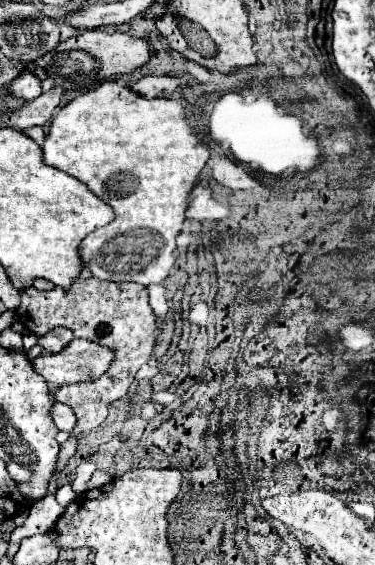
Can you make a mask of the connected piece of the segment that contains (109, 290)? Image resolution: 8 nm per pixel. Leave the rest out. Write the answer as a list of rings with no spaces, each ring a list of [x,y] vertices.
[[[79,279],[73,283],[73,287],[69,291],[65,291],[63,287],[53,287],[51,291],[37,291],[35,287],[27,287],[21,291],[21,307],[17,309],[17,317],[19,321],[25,325],[27,331],[35,333],[35,324],[41,325],[41,335],[55,329],[55,327],[67,327],[73,331],[75,338],[87,339],[87,341],[95,341],[99,345],[105,345],[109,349],[115,351],[115,359],[109,367],[109,371],[93,381],[93,383],[75,383],[75,385],[63,385],[59,391],[55,391],[55,399],[57,395],[63,395],[63,403],[69,405],[75,415],[77,415],[77,425],[75,429],[71,431],[71,439],[67,443],[61,445],[61,453],[59,453],[59,471],[67,465],[67,461],[73,457],[75,453],[75,447],[77,447],[77,435],[81,431],[89,431],[89,429],[95,429],[97,425],[101,425],[107,417],[107,407],[117,401],[117,399],[123,399],[127,395],[127,389],[129,385],[133,383],[137,371],[141,369],[143,363],[147,363],[153,355],[153,349],[155,349],[155,343],[157,343],[157,317],[153,313],[153,309],[149,307],[149,295],[147,295],[147,289],[143,285],[137,285],[137,283],[113,283],[113,281],[103,281],[103,279]]]

